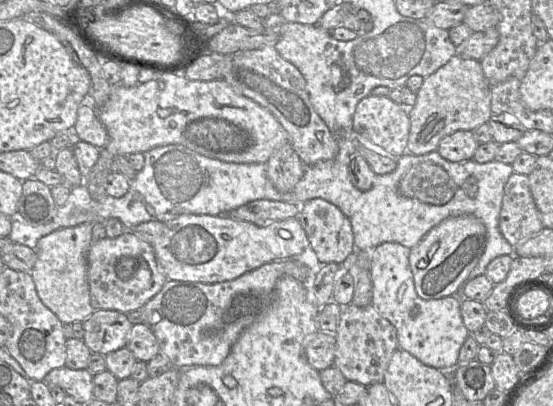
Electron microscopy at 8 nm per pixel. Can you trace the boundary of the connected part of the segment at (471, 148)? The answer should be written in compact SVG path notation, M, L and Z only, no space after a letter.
M458 130L444 137L436 151L448 161L462 162L473 158L479 144L473 131Z

